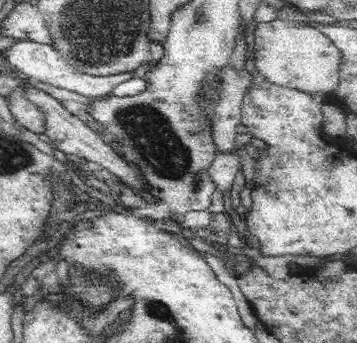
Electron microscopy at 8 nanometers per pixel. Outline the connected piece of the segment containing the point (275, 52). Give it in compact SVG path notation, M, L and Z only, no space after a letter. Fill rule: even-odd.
M282 16L261 23L254 31L256 49L254 58L259 75L280 86L291 86L303 92L321 90L329 93L338 77L338 51L324 35L305 25L300 18Z

